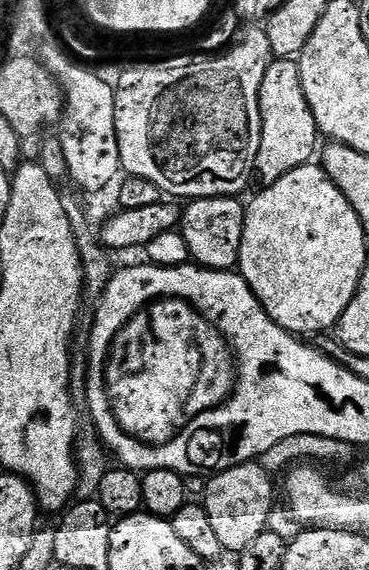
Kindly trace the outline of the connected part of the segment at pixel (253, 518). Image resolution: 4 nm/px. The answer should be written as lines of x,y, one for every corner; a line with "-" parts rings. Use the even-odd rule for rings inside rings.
247,462
225,472
214,474
208,481
203,506
212,520
226,552
242,553
266,532
275,509
272,474
260,462

